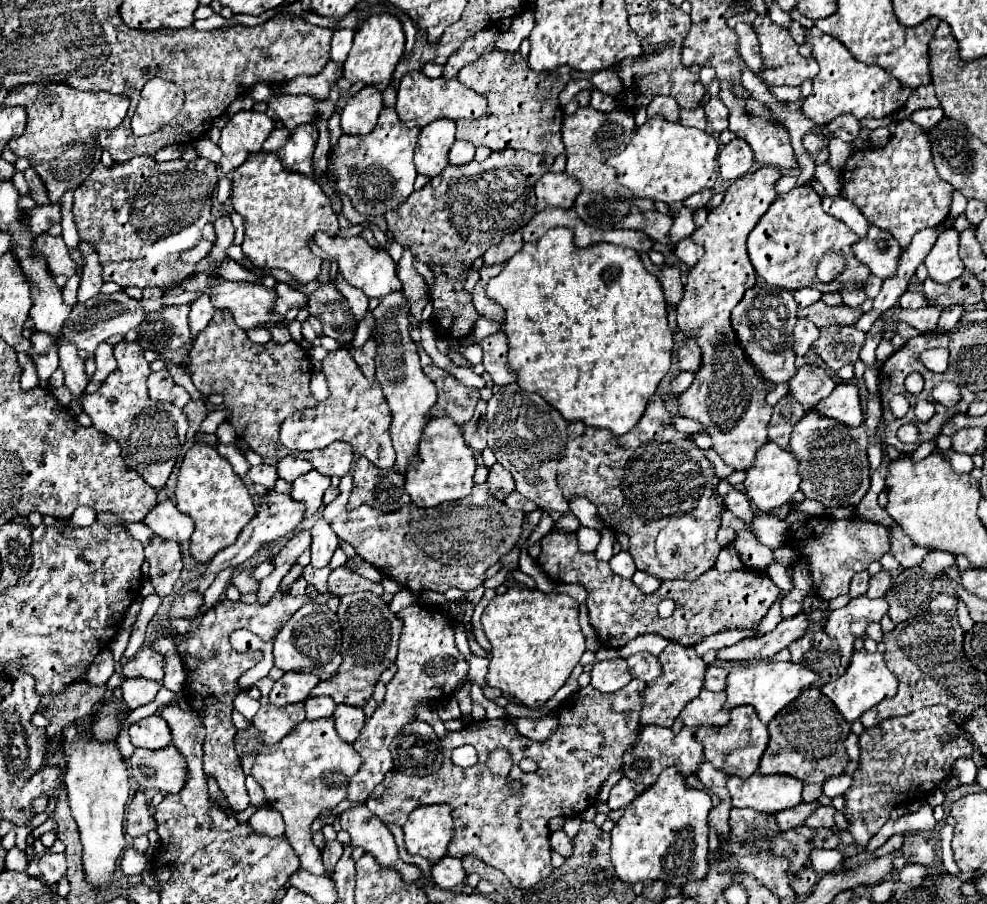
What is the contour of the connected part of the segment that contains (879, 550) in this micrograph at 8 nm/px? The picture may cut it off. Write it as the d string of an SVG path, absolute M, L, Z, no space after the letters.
M809 519L803 529L795 531L793 547L801 551L803 557L809 557L811 561L811 573L813 573L813 589L815 593L829 601L839 595L849 593L849 583L855 573L865 571L873 561L879 561L885 551L889 551L889 535L891 531L879 523L861 521L861 519L847 519L847 521L835 521L835 519Z

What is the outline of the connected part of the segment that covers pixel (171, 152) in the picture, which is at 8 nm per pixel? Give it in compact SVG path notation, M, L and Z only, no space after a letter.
M167 145L161 151L155 153L157 161L171 161L171 159L179 159L181 157L181 147L179 145Z

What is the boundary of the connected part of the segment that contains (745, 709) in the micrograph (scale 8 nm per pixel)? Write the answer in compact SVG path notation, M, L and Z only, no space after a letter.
M741 705L731 711L731 721L723 729L697 729L697 741L705 747L705 759L727 775L741 779L751 777L759 769L761 755L769 743L769 729L761 723L751 705Z

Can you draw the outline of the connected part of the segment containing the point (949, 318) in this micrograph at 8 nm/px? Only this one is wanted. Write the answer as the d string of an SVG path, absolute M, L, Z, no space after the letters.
M951 305L943 311L941 319L939 319L939 325L937 325L937 331L939 333L947 333L949 329L953 329L957 325L957 321L961 319L963 315L963 307L961 305Z

